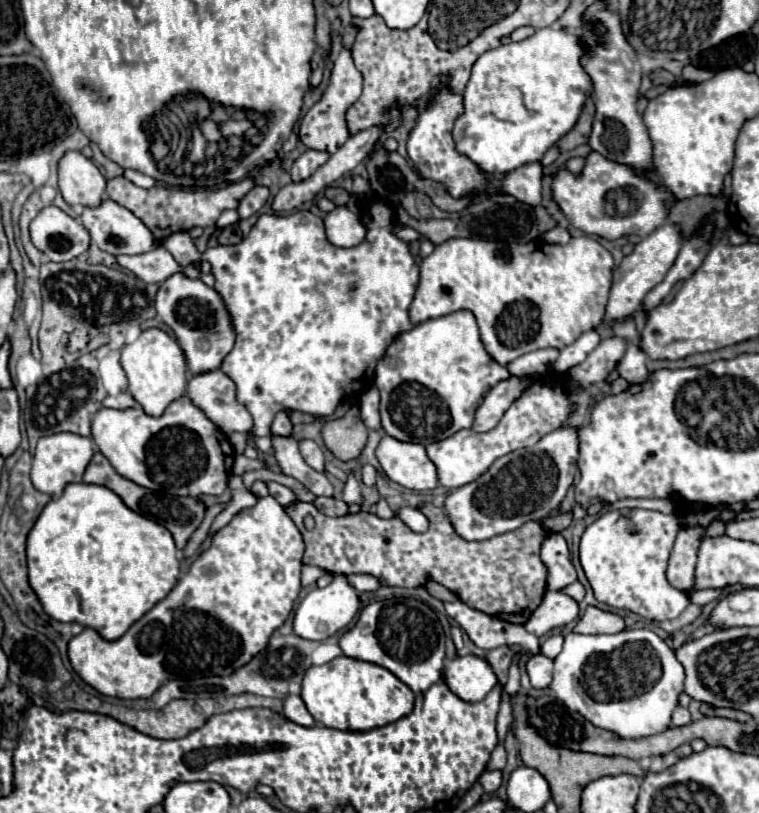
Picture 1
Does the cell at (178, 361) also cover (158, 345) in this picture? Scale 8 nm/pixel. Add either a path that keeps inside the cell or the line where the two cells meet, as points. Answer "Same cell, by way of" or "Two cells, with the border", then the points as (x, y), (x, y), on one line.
Same cell, by way of (167, 356)

